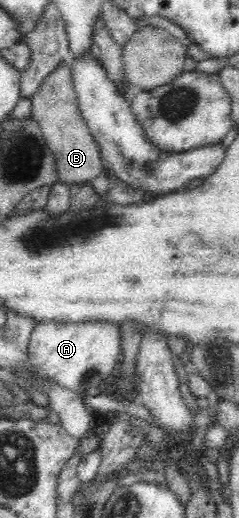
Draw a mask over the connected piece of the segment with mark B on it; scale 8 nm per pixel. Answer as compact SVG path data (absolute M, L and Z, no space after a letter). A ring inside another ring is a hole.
M67 61L49 73L34 93L30 118L41 126L44 140L55 160L56 178L65 186L81 186L103 173L102 150L91 135L78 106L71 70Z

